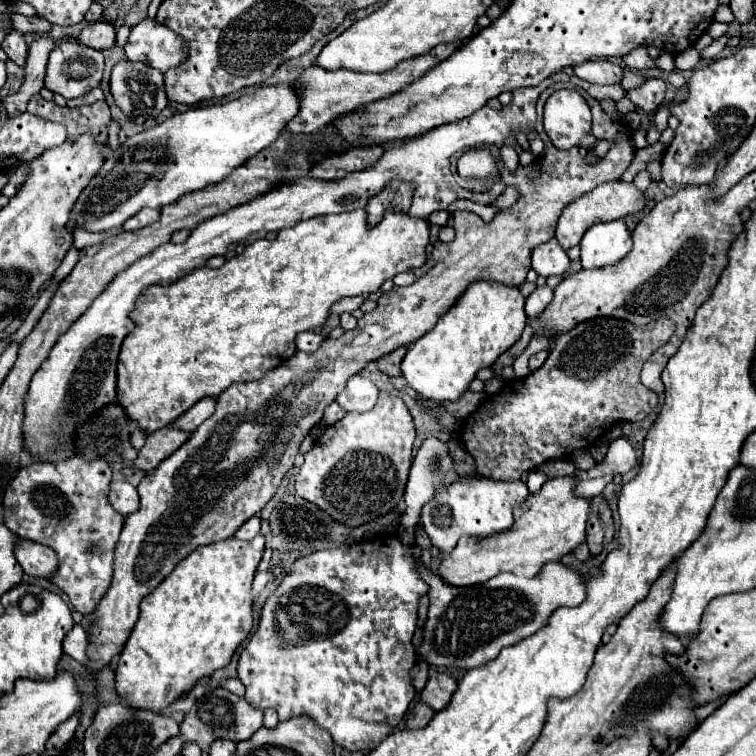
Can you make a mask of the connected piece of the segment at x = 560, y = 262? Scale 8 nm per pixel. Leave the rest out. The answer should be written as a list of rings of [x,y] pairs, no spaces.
[[[551,238],[545,244],[539,244],[533,250],[533,268],[539,276],[553,276],[553,274],[565,274],[569,268],[569,258],[565,250],[559,246],[555,238]]]

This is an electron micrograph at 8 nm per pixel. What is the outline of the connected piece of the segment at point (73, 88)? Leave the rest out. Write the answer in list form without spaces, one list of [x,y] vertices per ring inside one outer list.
[[[59,40],[59,44],[51,50],[49,64],[45,70],[45,88],[49,88],[53,94],[61,94],[65,100],[79,98],[87,94],[89,90],[97,88],[103,74],[103,54],[99,50],[81,46],[77,40]]]

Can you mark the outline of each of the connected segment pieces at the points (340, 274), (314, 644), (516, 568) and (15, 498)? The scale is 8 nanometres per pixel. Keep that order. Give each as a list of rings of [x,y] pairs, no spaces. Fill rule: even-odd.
[[[353,210],[337,216],[309,218],[293,228],[283,228],[275,240],[255,240],[221,268],[201,266],[201,270],[193,270],[189,276],[185,274],[173,286],[149,286],[137,298],[131,314],[135,330],[125,336],[121,346],[117,402],[121,402],[129,420],[135,420],[145,434],[173,424],[173,420],[201,398],[217,398],[235,382],[259,380],[291,358],[297,350],[295,336],[301,330],[323,326],[333,302],[345,296],[367,296],[369,292],[377,292],[395,274],[421,268],[427,244],[429,222],[421,222],[421,218],[389,210],[381,224],[369,228],[365,210]]]
[[[387,534],[387,536],[373,538],[373,540],[357,542],[357,544],[327,548],[327,550],[319,550],[319,552],[313,552],[309,556],[297,558],[291,564],[291,570],[287,572],[287,576],[277,586],[277,590],[267,598],[267,602],[263,606],[263,612],[261,612],[261,618],[259,618],[257,632],[251,636],[247,648],[243,650],[243,654],[239,658],[237,672],[239,672],[239,680],[247,688],[245,700],[257,710],[267,710],[267,708],[277,710],[281,722],[289,720],[289,718],[295,718],[295,716],[309,716],[321,728],[331,732],[335,744],[339,744],[347,750],[375,750],[379,746],[379,742],[383,738],[387,738],[387,734],[403,720],[403,716],[407,712],[407,706],[415,696],[415,688],[411,686],[409,670],[417,662],[417,656],[415,656],[411,638],[413,638],[413,632],[417,628],[417,604],[419,604],[419,598],[423,594],[427,594],[427,590],[429,590],[429,586],[415,572],[415,560],[413,560],[411,548],[403,546],[397,534]],[[275,614],[293,614],[293,640],[287,640],[283,636],[283,632],[279,630],[279,626],[275,622]]]
[[[571,476],[547,480],[537,494],[529,494],[521,506],[513,508],[515,526],[505,530],[505,534],[493,534],[493,538],[483,538],[479,544],[473,538],[461,538],[449,554],[439,556],[437,576],[451,586],[473,586],[487,582],[499,572],[531,578],[539,574],[541,564],[561,560],[561,556],[569,554],[585,540],[585,526],[593,514],[591,500],[573,494],[575,482],[577,480]]]
[[[71,458],[65,462],[31,462],[17,470],[15,478],[7,484],[3,496],[3,524],[9,526],[17,536],[33,542],[43,542],[53,548],[59,558],[57,572],[49,578],[55,586],[59,586],[81,614],[91,614],[97,602],[103,598],[111,584],[113,576],[113,550],[115,542],[123,528],[123,516],[113,510],[107,500],[105,490],[111,482],[111,466],[105,460],[85,462],[85,458]]]

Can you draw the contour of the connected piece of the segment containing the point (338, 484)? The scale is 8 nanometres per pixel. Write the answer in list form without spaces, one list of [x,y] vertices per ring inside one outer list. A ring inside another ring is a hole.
[[[379,392],[379,400],[369,412],[347,412],[343,420],[329,426],[315,446],[305,454],[305,462],[295,480],[295,490],[307,502],[321,506],[331,518],[351,528],[389,514],[403,500],[411,466],[415,428],[411,412],[401,396]]]

